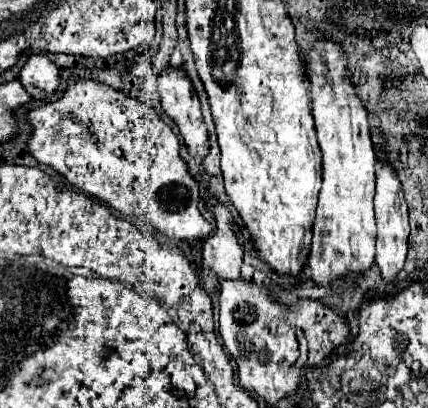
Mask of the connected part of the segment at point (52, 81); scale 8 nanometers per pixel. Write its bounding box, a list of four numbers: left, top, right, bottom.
[19,55,59,99]

